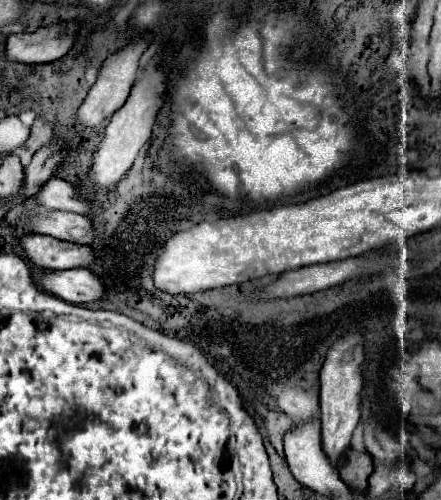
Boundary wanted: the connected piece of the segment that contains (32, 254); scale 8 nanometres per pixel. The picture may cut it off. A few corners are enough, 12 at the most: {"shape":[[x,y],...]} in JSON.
{"shape":[[52,236],[20,240],[32,264],[68,270],[96,262],[92,246]]}

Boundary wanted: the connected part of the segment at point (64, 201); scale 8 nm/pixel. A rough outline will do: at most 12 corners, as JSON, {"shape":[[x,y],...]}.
{"shape":[[52,178],[36,194],[52,210],[88,214],[90,202],[76,186]]}

